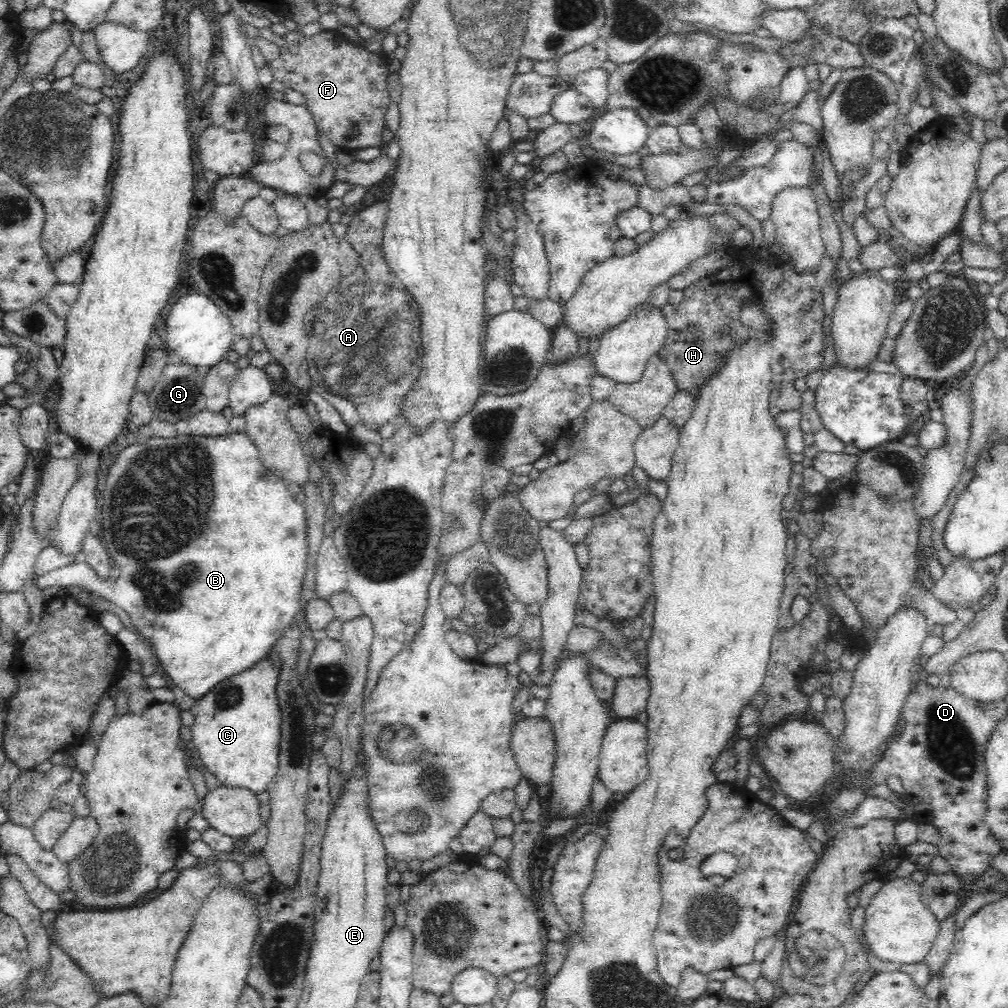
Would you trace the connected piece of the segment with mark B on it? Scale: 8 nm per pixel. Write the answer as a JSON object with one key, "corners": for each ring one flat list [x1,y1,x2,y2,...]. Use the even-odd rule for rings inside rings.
{"corners":[[231,431,220,436,176,435,164,438,154,435,149,439,144,438,136,444,126,446,116,458,116,462,112,464,110,474,106,478,106,488,104,488,104,498,102,498,102,514,104,514,104,520,102,520,102,530,100,530,102,536,100,537,103,546,106,547,112,563,122,571,122,576,116,580,116,584,94,586,98,582,90,582,90,578,86,578,85,558,79,556,72,564,50,570,38,578,34,585,42,590,51,587,59,587,63,590,68,586,80,586,91,592,96,592,100,597,113,602,116,607,126,611,138,629,140,638,150,639,156,647,155,658,160,670,166,671,174,684,178,685,191,699,202,698,212,686,218,685,218,682,224,682,224,680,252,668,259,661,261,662,278,638,284,634,286,628,296,620,303,608,301,599,304,580,309,570,307,563,310,555,309,543,306,539,308,538,308,523,306,523,304,505,303,502,296,499,294,492,289,492,286,480,275,475,272,470,262,464,260,449,254,440,248,437,246,431],[150,586,158,586,162,590,162,594,160,596,152,596,152,594,138,596,138,590,148,590]]}

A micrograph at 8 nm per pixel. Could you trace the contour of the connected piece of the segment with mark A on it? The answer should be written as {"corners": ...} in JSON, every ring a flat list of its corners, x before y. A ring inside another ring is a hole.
{"corners":[[378,202,352,218,344,237,359,254,358,266,352,274,341,278,325,300,311,308,305,318,310,335,307,363,311,378,318,379,332,394,350,399,357,407,359,424,376,432,390,418,398,418,402,399,416,382,422,366,419,306,404,283,389,269,383,255,383,228,388,212,387,202]]}

